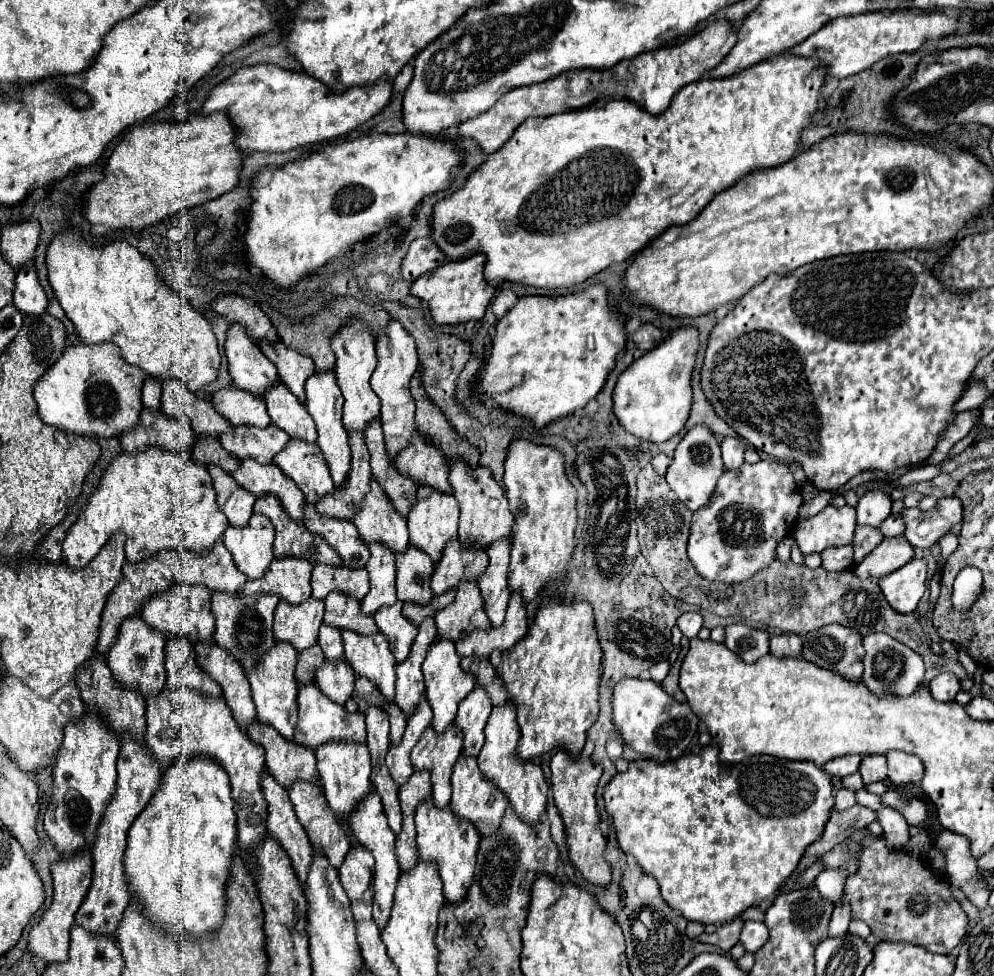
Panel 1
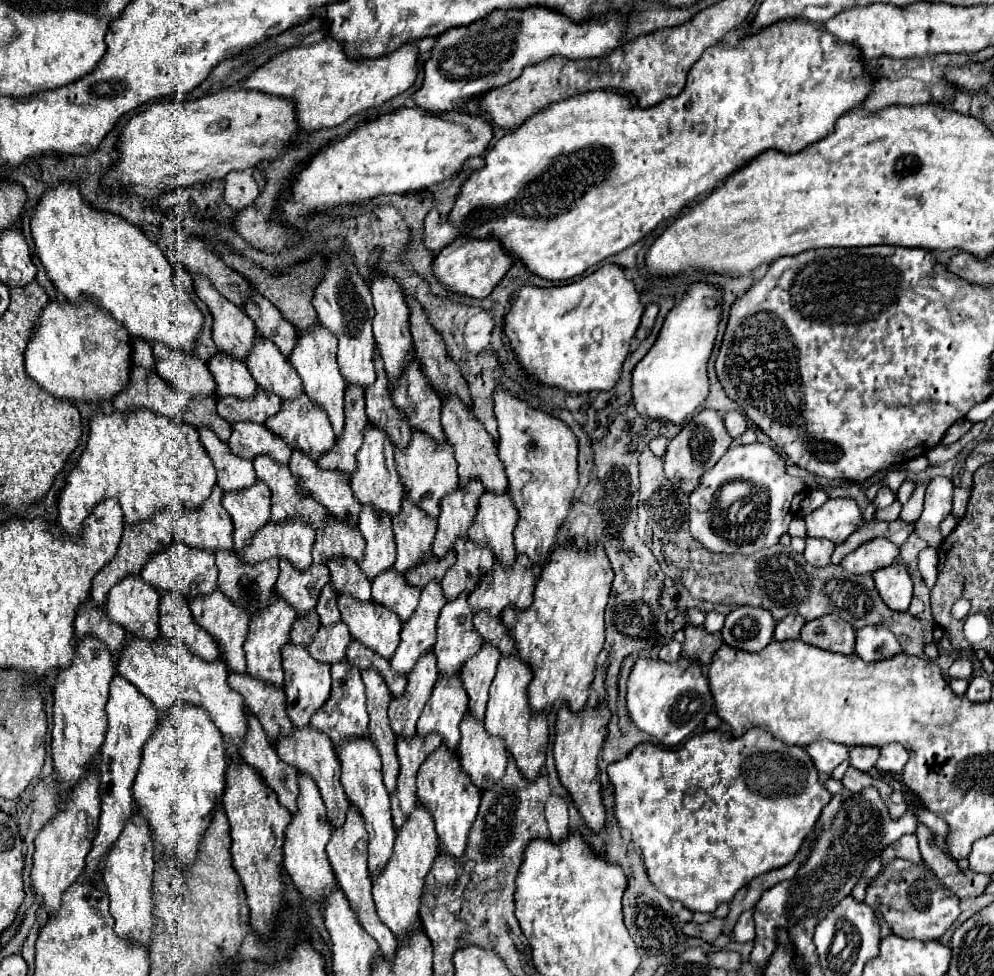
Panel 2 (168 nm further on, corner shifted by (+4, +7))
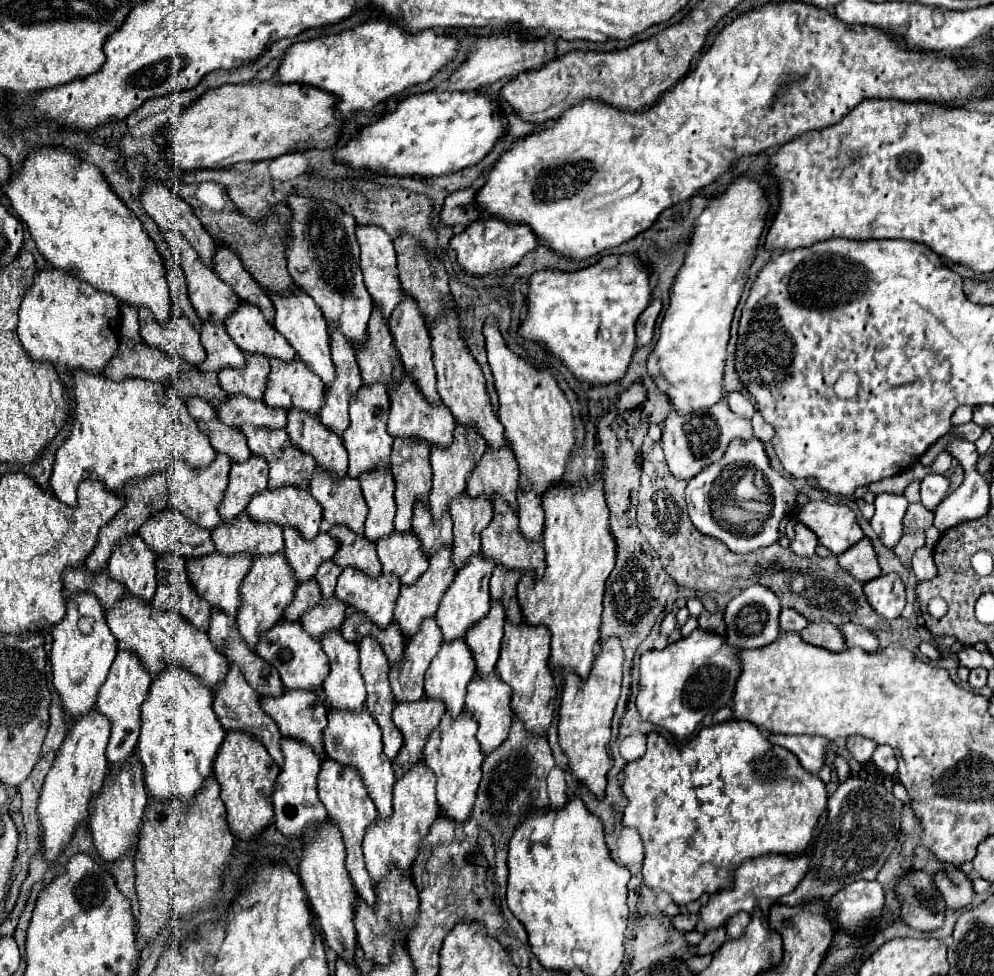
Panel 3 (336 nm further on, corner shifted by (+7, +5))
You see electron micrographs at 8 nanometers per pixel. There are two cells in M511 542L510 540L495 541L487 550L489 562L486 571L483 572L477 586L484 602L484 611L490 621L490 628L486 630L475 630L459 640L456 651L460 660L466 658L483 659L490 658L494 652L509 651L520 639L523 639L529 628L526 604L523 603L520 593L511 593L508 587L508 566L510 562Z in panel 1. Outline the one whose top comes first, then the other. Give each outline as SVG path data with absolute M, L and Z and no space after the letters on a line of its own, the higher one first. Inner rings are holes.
M510 540L495 541L487 550L489 562L477 586L484 602L484 611L490 621L490 628L498 628L505 620L511 592L508 587L508 566L510 562Z
M519 592L512 593L501 627L473 631L459 640L456 651L460 660L490 658L494 652L509 651L525 637L528 628L526 604L523 603Z

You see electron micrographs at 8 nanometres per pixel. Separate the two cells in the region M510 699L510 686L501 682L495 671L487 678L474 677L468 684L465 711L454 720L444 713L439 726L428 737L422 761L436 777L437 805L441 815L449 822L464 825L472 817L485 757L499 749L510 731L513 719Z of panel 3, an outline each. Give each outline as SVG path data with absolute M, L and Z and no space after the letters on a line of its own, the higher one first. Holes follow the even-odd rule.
M492 671L487 678L474 677L468 684L465 698L465 713L469 713L472 721L477 722L476 740L480 745L481 754L487 757L499 749L510 731L513 715L511 713L511 688L497 678Z
M444 713L439 726L430 733L428 743L423 751L423 763L436 777L436 799L441 815L449 822L464 825L472 817L476 800L476 791L482 778L482 764L485 756L481 754L476 740L477 722L472 721L469 713L462 714L454 720Z

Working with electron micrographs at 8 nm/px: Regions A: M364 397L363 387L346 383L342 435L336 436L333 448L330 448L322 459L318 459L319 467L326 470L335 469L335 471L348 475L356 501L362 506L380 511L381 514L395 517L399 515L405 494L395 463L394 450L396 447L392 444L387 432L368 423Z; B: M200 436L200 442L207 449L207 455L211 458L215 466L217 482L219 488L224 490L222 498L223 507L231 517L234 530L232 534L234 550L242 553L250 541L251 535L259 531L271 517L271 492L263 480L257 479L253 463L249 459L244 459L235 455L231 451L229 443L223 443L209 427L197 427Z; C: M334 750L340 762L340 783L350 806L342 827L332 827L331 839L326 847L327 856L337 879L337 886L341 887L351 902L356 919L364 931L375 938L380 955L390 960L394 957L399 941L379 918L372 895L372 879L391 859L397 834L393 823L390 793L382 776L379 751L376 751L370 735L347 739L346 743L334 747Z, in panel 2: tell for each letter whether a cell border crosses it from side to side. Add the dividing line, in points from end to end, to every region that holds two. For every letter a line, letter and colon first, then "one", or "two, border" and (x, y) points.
A: two, border (368, 423), (362, 430), (362, 443), (356, 451), (355, 466), (350, 476)
B: two, border (256, 478), (249, 486), (241, 490), (224, 492)
C: two, border (350, 805), (353, 804), (357, 808), (366, 829), (368, 836), (367, 869), (372, 878)

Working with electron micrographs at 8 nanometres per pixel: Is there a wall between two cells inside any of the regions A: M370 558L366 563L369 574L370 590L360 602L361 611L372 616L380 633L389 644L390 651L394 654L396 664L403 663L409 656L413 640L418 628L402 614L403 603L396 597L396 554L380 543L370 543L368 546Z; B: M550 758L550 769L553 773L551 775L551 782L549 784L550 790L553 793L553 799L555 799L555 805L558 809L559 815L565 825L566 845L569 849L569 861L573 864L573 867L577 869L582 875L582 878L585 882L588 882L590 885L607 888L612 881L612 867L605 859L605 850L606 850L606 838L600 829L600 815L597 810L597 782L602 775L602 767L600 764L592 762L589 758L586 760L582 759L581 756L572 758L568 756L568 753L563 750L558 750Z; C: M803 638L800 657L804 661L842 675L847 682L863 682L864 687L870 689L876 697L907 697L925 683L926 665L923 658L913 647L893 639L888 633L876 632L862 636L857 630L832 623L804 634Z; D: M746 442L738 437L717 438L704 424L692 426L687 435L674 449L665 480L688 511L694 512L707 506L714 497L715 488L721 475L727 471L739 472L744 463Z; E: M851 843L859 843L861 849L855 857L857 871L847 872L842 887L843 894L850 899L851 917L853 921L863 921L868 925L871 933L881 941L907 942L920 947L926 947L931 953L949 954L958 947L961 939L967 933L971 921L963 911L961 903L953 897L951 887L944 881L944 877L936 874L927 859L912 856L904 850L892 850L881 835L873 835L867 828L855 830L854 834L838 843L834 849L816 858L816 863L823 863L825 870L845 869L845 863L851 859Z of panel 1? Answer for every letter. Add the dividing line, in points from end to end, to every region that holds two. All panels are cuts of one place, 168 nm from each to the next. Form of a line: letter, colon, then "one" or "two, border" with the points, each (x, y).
A: two, border (397, 599), (389, 605), (381, 606), (371, 615)
B: one
C: two, border (863, 636), (861, 640), (863, 648), (862, 681)
D: two, border (720, 439), (719, 450), (722, 463), (726, 469)
E: one

